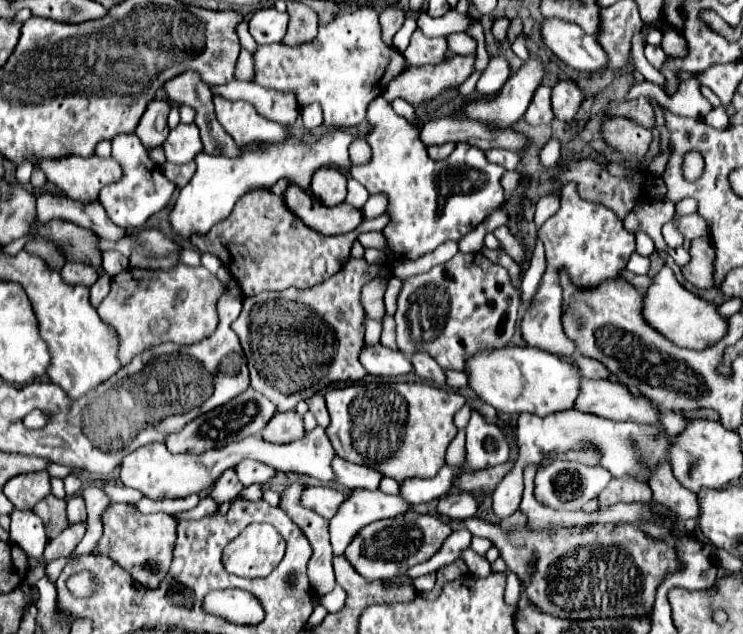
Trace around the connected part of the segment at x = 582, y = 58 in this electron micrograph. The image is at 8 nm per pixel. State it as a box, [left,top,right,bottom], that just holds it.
[542,18,608,72]

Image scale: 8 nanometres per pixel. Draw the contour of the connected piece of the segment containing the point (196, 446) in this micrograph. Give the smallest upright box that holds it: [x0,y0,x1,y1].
[164,388,276,454]

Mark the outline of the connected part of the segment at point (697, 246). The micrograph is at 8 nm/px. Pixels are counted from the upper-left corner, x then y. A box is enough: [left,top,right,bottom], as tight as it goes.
[682,238,715,289]

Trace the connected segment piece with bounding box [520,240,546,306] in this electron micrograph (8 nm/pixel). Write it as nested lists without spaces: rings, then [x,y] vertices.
[[[536,240],[536,246],[532,250],[532,258],[530,258],[530,264],[528,264],[528,270],[524,272],[524,280],[522,280],[522,300],[524,300],[524,306],[528,306],[528,302],[532,300],[532,294],[536,292],[536,286],[540,284],[540,278],[544,274],[544,244],[542,240]]]

